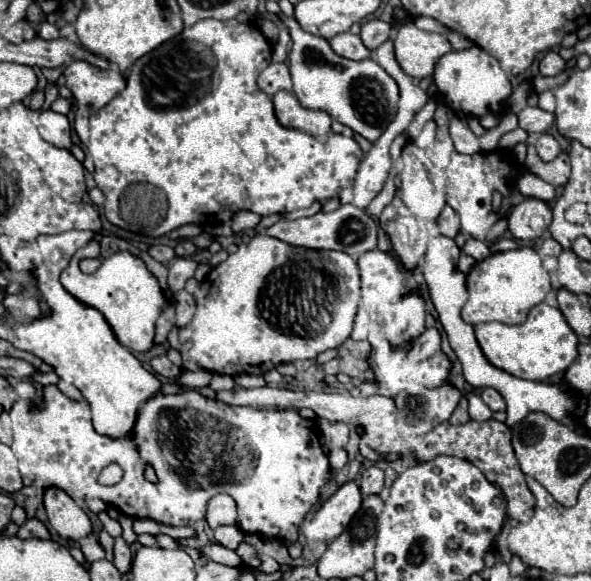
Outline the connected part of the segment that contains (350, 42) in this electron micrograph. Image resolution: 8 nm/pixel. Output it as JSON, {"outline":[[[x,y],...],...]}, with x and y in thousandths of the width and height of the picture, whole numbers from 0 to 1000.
{"outline":[[[594,57],[567,60],[563,67],[557,67],[557,77],[574,98],[584,98],[584,102],[594,102],[594,105],[611,105],[611,102],[628,95],[618,84],[618,77],[611,74],[607,60],[594,60]]]}

